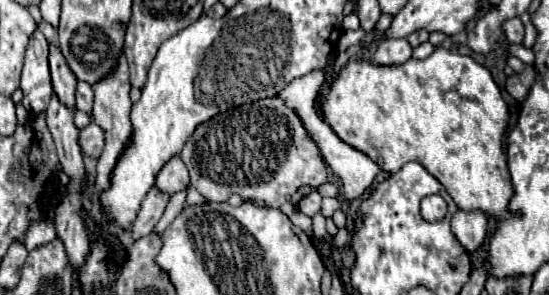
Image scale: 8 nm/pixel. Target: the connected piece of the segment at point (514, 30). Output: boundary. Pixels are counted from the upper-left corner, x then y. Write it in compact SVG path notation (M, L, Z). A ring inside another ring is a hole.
M519 17L505 21L503 29L505 29L505 37L509 43L521 43L523 41L523 23Z

